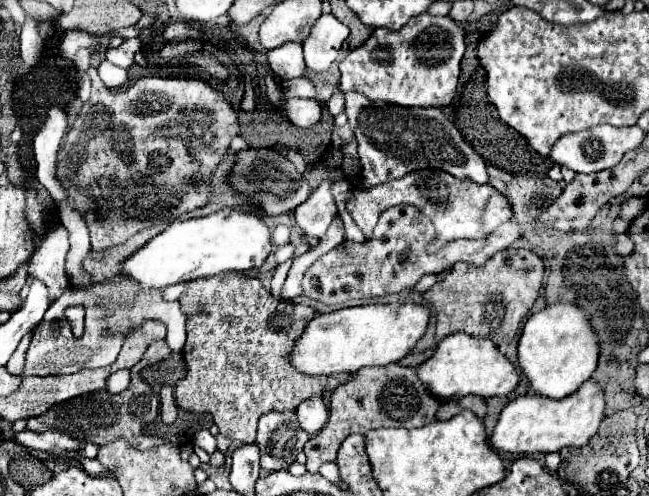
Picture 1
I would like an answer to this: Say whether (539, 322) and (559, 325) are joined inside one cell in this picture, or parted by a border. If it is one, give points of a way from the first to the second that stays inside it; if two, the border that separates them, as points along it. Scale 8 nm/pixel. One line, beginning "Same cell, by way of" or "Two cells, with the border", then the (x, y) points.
Same cell, by way of (549, 324)

